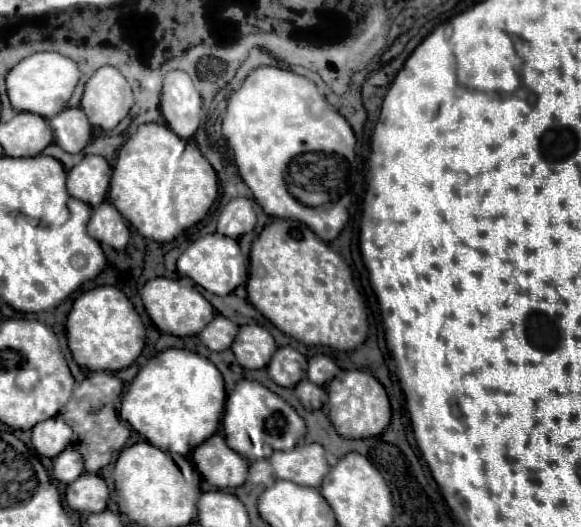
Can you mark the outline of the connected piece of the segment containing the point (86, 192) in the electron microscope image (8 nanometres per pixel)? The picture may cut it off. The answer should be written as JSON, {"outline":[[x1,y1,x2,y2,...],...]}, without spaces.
{"outline":[[87,154,77,166,67,174,67,190,73,198,87,202,89,206,99,206,109,188,111,166,103,156]]}

